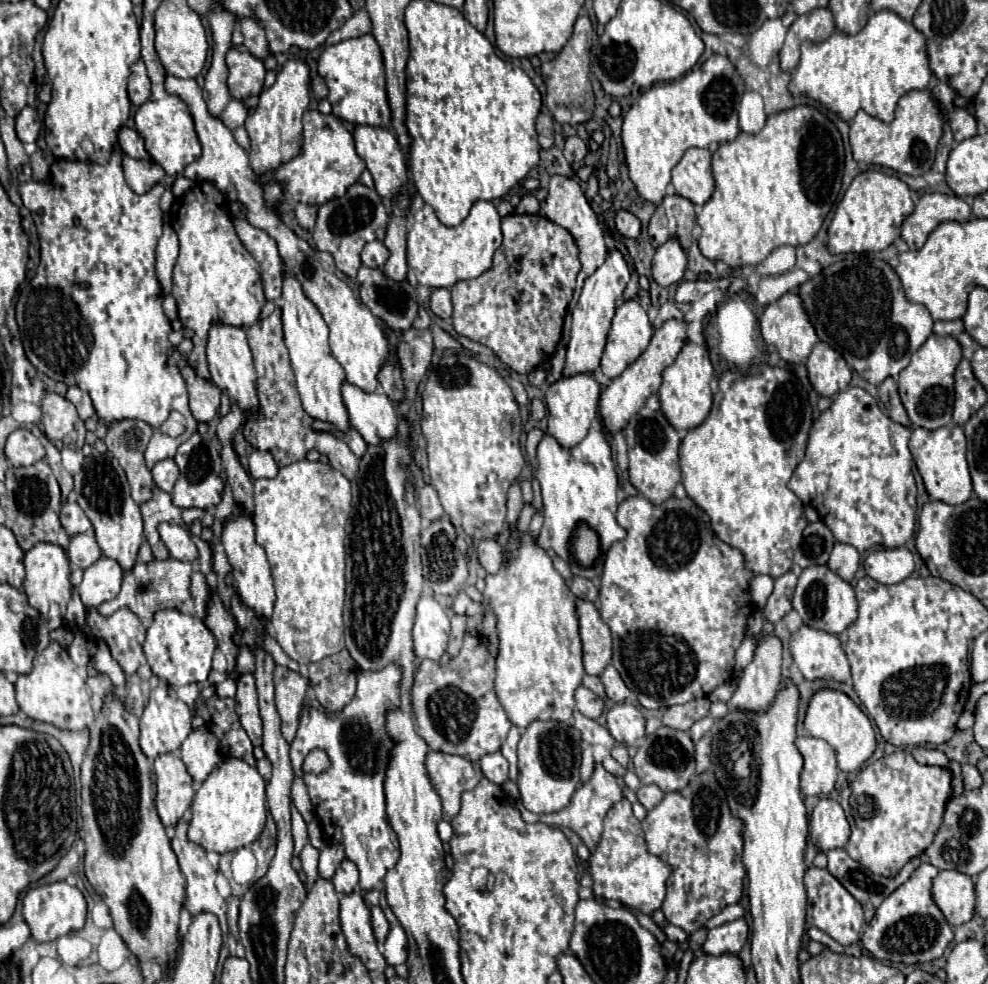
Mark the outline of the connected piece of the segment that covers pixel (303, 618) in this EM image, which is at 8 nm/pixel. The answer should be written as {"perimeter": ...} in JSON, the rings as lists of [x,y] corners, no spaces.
{"perimeter":[[[293,462],[279,470],[271,480],[255,480],[255,534],[257,544],[267,552],[271,564],[271,576],[275,584],[275,608],[271,616],[271,626],[275,630],[275,640],[285,650],[289,658],[297,664],[307,666],[333,656],[345,648],[343,638],[343,600],[345,600],[346,569],[346,526],[352,510],[352,490],[350,481],[321,462]]]}

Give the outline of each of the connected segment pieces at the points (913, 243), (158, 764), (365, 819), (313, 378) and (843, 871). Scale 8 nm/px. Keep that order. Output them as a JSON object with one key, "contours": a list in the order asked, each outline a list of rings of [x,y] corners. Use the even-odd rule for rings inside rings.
{"contours":[[[[923,194],[919,202],[915,204],[913,212],[905,218],[901,228],[901,238],[907,242],[911,250],[919,250],[929,234],[947,220],[955,222],[967,222],[971,218],[969,204],[959,196],[947,196],[947,194]]],[[[161,754],[155,760],[157,812],[165,828],[175,828],[177,820],[191,806],[193,780],[179,754]]],[[[395,664],[377,672],[361,672],[357,678],[357,692],[353,700],[339,712],[337,718],[327,718],[321,710],[305,706],[295,740],[291,742],[291,764],[295,774],[301,774],[309,788],[315,816],[327,826],[327,834],[339,832],[337,840],[345,844],[347,858],[353,860],[361,872],[359,888],[369,892],[377,888],[387,872],[385,862],[399,860],[399,842],[389,826],[385,814],[385,768],[389,762],[389,750],[393,742],[385,734],[385,712],[399,706],[399,682],[401,670]],[[309,748],[321,748],[331,758],[331,768],[319,776],[305,774],[301,770]],[[327,816],[331,822],[327,824]]],[[[283,276],[283,294],[277,304],[283,310],[285,344],[291,354],[291,364],[297,376],[297,390],[299,390],[303,408],[307,410],[309,416],[317,420],[333,422],[337,430],[345,432],[349,428],[349,416],[347,416],[347,408],[341,400],[341,390],[339,390],[345,380],[345,372],[329,350],[329,340],[327,340],[329,328],[321,312],[317,312],[317,306],[305,296],[301,284],[293,280],[291,276]]],[[[843,848],[829,850],[827,858],[829,858],[829,866],[827,866],[829,872],[863,906],[865,920],[871,920],[875,910],[879,908],[879,904],[891,892],[895,892],[901,884],[905,884],[909,880],[909,876],[921,866],[921,858],[913,858],[909,864],[903,866],[903,870],[897,876],[887,878],[887,876],[877,876],[877,874],[869,872],[867,868],[863,868],[859,862],[851,860],[849,854]]]]}

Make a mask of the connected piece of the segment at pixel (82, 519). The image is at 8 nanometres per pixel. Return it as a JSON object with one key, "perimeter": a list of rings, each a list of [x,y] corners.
{"perimeter":[[[65,502],[63,508],[61,508],[61,514],[59,514],[59,520],[65,528],[65,532],[69,536],[75,536],[75,534],[85,534],[91,530],[91,522],[89,518],[85,516],[85,512],[81,510],[79,504],[75,502]]]}

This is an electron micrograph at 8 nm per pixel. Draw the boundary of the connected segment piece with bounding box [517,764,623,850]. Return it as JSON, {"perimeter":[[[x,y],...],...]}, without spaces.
{"perimeter":[[[595,764],[595,770],[593,770],[591,778],[589,778],[587,782],[583,782],[583,784],[577,788],[577,792],[573,794],[571,804],[569,804],[567,808],[563,808],[563,810],[559,810],[559,812],[553,812],[553,814],[533,814],[533,812],[525,810],[525,808],[521,806],[521,802],[517,802],[517,806],[519,806],[521,816],[523,816],[525,822],[545,822],[545,824],[549,824],[549,826],[559,826],[559,828],[565,826],[565,828],[571,828],[571,830],[589,846],[589,850],[593,850],[595,844],[597,844],[599,838],[601,838],[601,832],[603,832],[603,818],[605,818],[607,810],[609,810],[615,802],[619,802],[621,798],[623,798],[623,794],[621,794],[621,788],[619,788],[619,784],[617,784],[617,778],[615,778],[613,774],[609,774],[609,772],[603,768],[603,764]]]}

